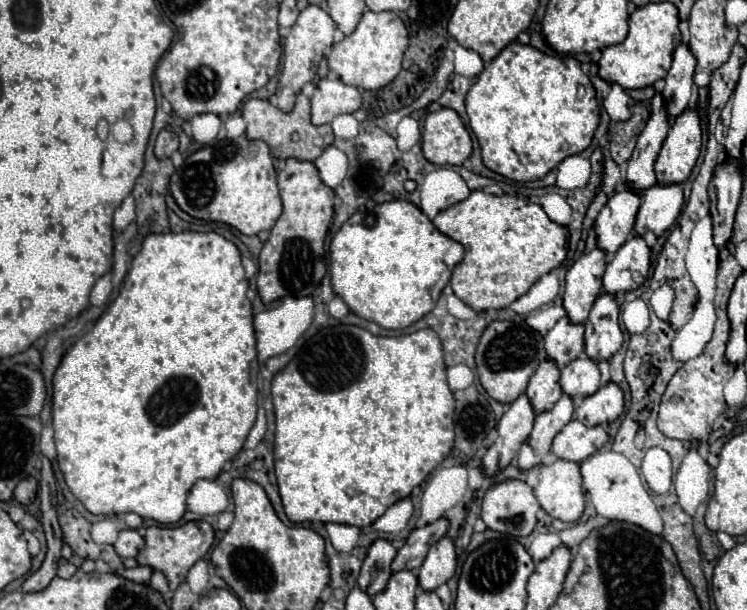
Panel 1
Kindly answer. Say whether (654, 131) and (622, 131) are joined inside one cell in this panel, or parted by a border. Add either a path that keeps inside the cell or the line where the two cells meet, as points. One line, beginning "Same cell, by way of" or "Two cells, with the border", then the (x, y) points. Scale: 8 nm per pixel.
Two cells, with the border (627, 162), (632, 156), (638, 137), (647, 125), (650, 118), (650, 110)

